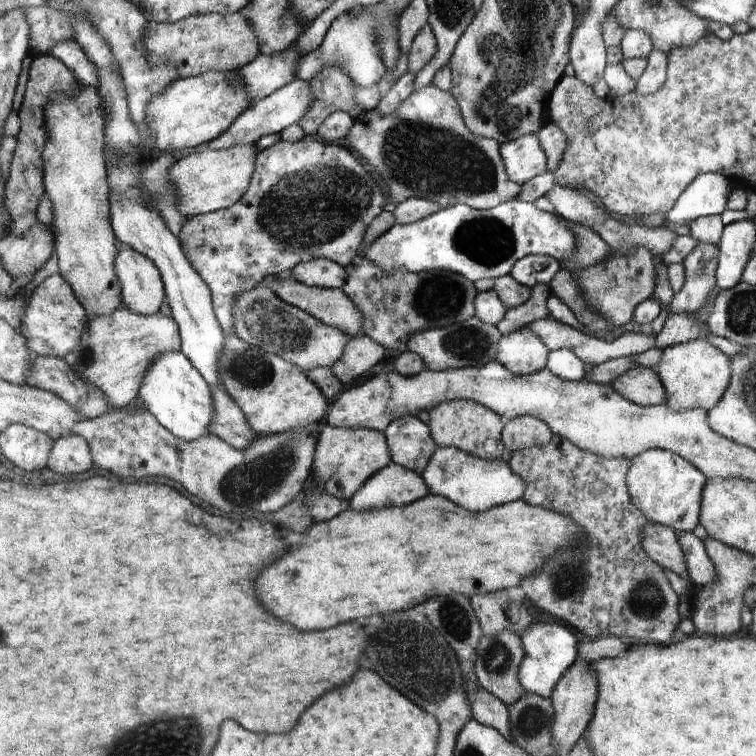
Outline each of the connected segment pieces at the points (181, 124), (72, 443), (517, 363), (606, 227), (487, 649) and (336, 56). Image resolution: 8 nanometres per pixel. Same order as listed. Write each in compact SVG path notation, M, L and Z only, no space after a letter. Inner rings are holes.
M238 70L210 71L200 76L172 80L166 84L166 90L160 90L160 94L150 100L146 108L146 122L154 140L152 150L172 152L206 145L226 133L251 102Z
M78 435L54 440L47 467L56 474L80 474L92 466L89 443Z
M527 326L500 338L496 362L512 374L530 375L548 365L549 347Z
M556 184L550 192L546 195L548 197L548 202L554 206L555 213L562 217L565 221L575 222L584 226L584 228L589 228L593 230L608 246L614 248L614 250L620 250L623 254L629 252L629 256L624 258L624 262L631 262L632 255L631 251L636 250L638 246L650 246L650 250L654 256L660 256L664 252L668 252L678 235L674 234L668 226L659 226L653 229L642 225L629 226L622 224L616 219L613 219L608 212L599 207L596 202L590 200L582 192L568 187L561 187Z
M508 630L500 632L496 636L483 634L476 651L477 661L474 662L474 668L480 686L485 687L487 691L490 691L490 694L501 699L507 707L526 696L525 687L522 686L521 680L518 678L521 662L525 658L525 648L522 646L521 638Z
M360 6L360 8L354 8L350 12L338 15L338 18L330 25L330 30L326 33L322 46L300 58L294 78L310 82L324 68L336 66L336 68L344 70L354 80L354 83L362 88L379 86L379 82L387 70L380 58L380 48L378 48L378 38L376 38L378 34L374 28L376 28L376 18L374 18L370 6ZM366 8L368 8L368 12L364 12Z

